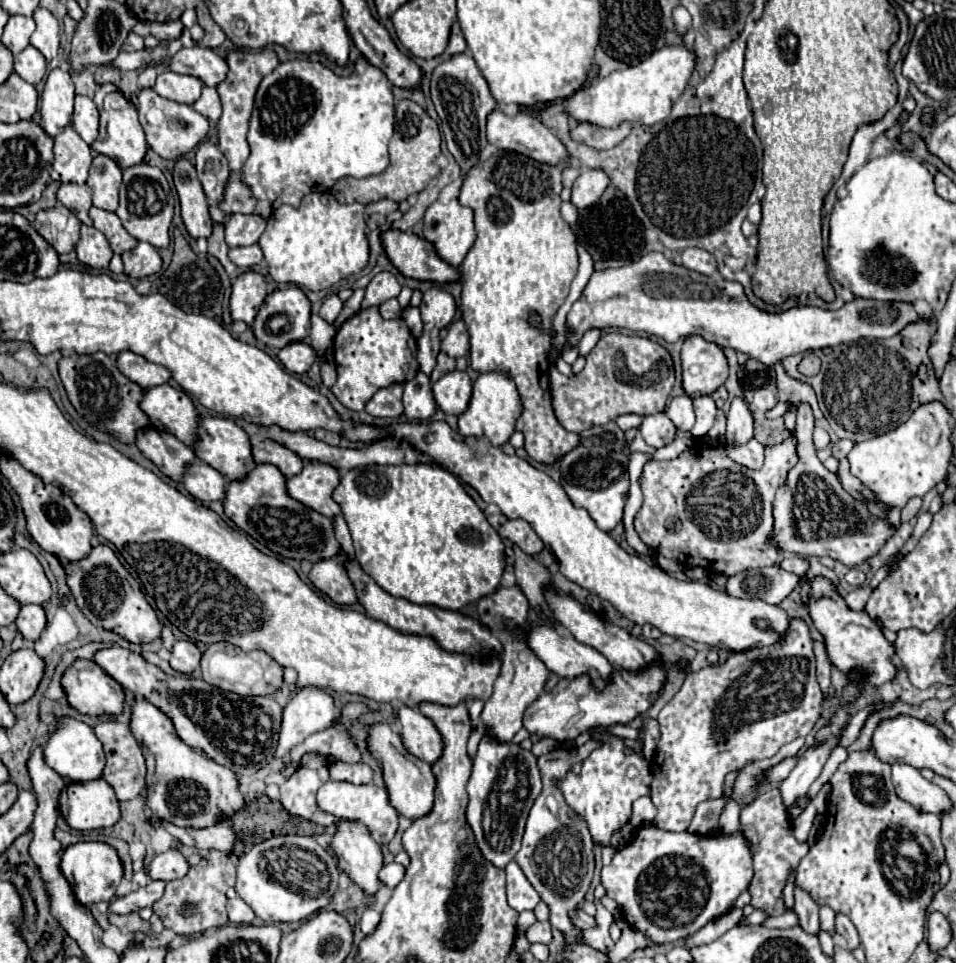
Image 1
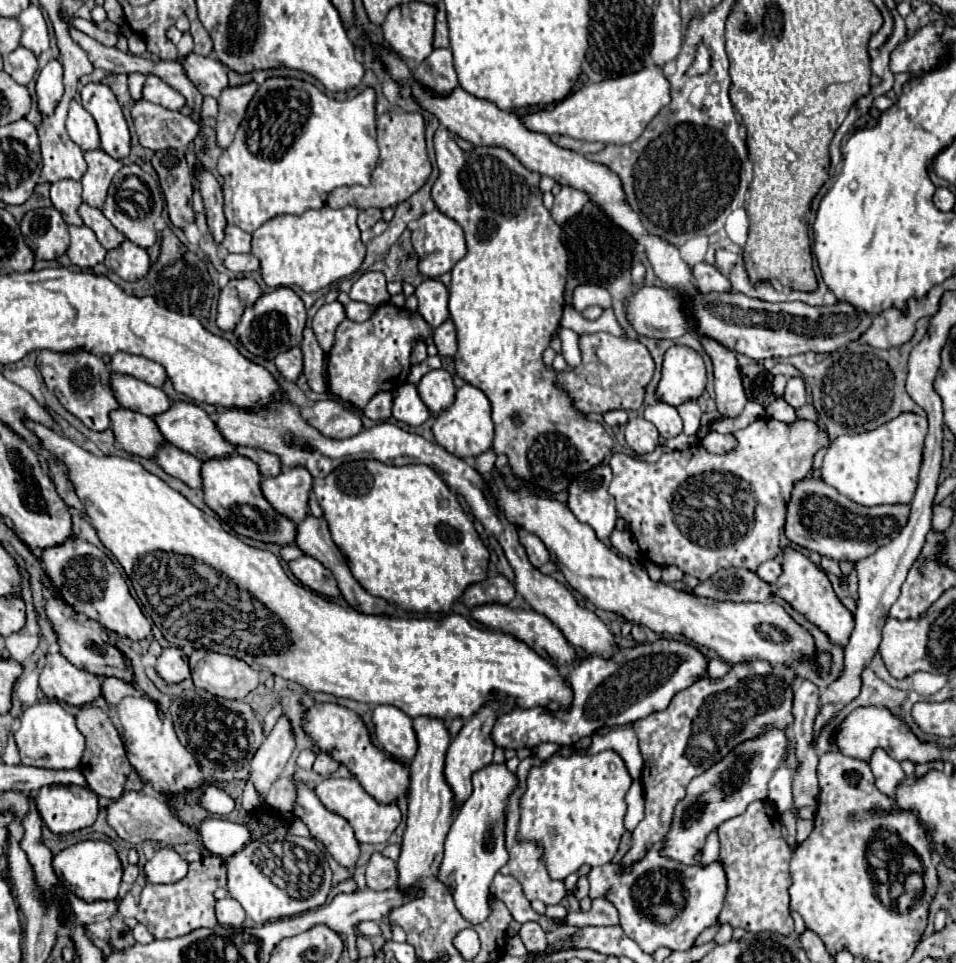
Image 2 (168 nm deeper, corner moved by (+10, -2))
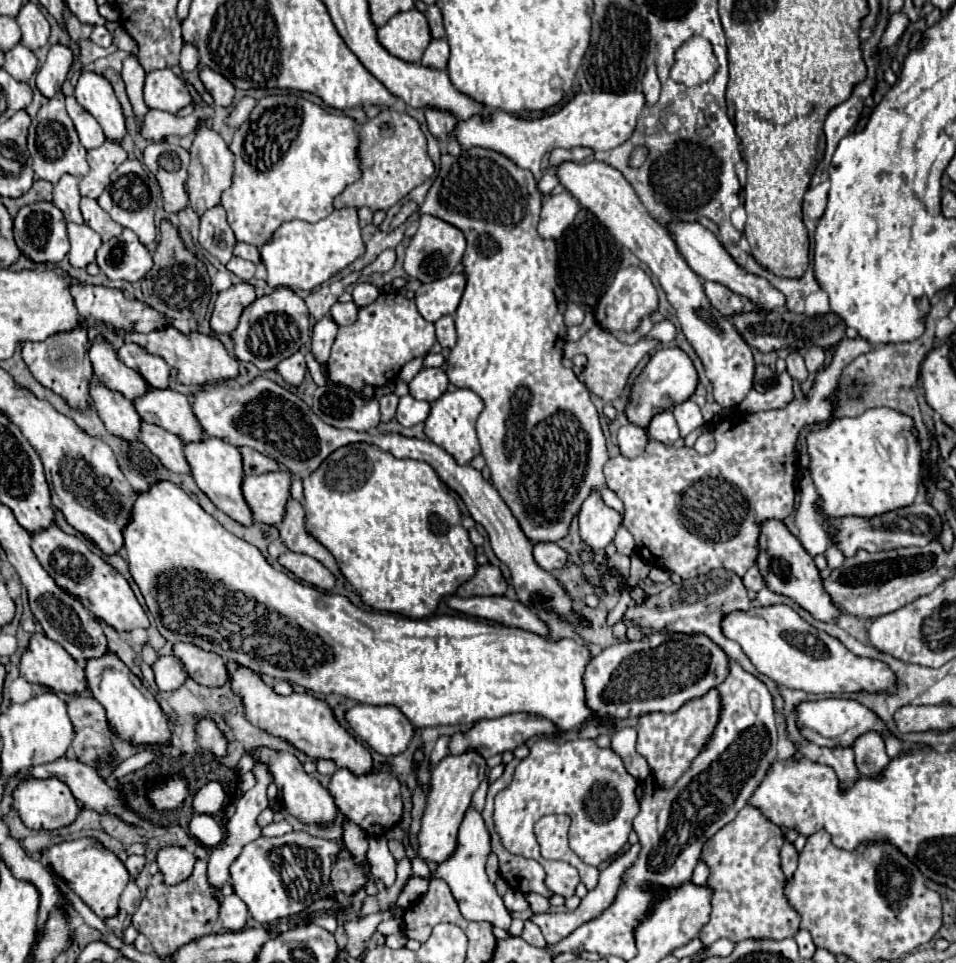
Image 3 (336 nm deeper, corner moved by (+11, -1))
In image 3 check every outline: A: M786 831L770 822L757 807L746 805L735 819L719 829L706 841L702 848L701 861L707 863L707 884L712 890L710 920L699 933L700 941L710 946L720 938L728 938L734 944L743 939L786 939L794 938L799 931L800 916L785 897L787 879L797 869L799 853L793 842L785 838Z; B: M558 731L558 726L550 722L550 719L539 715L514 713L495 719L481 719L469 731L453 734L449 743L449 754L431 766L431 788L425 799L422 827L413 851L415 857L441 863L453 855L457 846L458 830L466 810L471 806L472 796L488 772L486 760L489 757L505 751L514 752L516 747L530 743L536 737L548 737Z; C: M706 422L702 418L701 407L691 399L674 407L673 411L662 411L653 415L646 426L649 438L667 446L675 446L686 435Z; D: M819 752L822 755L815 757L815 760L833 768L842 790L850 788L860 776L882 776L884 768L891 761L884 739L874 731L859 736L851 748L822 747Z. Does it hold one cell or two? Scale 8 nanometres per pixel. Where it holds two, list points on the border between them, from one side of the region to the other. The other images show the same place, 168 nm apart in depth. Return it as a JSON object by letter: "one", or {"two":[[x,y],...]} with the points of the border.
{"A":{"two":[[785,838],[779,848],[779,856],[780,866],[787,878]]},"B":{"two":[[449,754],[459,754],[465,750],[472,749],[486,759]]},"C":{"two":[[672,411],[671,413],[675,418],[681,438]]},"D":{"two":[[850,748],[853,750],[854,765],[861,775]]}}

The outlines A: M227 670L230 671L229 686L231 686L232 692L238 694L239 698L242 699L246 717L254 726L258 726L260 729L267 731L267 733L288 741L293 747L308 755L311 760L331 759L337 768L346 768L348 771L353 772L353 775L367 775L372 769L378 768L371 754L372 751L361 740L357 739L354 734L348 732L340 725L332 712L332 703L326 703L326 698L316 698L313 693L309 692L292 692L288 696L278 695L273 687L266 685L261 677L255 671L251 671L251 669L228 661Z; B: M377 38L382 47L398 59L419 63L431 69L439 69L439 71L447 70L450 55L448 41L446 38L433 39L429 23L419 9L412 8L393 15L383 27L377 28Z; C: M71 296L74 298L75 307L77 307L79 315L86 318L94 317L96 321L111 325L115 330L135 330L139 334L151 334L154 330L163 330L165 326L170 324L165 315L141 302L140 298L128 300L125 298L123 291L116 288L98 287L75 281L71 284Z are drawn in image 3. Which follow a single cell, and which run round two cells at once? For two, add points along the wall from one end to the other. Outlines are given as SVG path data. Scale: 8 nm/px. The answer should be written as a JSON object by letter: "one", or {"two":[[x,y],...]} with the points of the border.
{"A":"one","B":{"two":[[432,38],[421,54],[421,63]]},"C":"one"}

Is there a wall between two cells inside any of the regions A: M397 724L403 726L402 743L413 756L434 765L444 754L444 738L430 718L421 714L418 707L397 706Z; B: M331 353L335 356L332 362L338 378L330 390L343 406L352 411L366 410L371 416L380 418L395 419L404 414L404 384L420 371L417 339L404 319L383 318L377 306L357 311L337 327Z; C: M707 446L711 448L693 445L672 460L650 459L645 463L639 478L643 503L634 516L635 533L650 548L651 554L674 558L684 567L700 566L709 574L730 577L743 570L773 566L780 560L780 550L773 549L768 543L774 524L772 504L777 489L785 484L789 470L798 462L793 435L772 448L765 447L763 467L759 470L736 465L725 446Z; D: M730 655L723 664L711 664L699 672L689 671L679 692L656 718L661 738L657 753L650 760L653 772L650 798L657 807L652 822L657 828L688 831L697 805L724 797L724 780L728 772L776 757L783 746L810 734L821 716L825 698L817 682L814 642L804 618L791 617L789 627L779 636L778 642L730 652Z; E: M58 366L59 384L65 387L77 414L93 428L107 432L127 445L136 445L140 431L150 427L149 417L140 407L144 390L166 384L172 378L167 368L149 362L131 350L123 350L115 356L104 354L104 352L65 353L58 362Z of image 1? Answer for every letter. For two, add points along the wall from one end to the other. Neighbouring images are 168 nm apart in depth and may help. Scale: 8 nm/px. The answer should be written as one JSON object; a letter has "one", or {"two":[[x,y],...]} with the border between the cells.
{"A":"one","B":{"two":[[403,385],[395,382],[381,387],[366,402],[364,409]]},"C":"one","D":"one","E":{"two":[[115,356],[116,367],[144,389]]}}

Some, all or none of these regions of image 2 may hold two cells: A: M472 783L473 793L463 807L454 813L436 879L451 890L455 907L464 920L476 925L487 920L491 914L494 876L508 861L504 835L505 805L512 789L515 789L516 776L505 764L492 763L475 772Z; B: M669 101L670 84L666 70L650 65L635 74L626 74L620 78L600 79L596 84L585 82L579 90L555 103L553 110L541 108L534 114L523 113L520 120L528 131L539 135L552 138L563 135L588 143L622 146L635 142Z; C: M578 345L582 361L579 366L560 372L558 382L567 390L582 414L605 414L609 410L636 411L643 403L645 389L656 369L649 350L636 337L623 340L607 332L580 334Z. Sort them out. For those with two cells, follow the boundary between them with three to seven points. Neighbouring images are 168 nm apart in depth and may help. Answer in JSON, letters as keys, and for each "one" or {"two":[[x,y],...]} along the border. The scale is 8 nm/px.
{"A":"one","B":"one","C":"one"}

